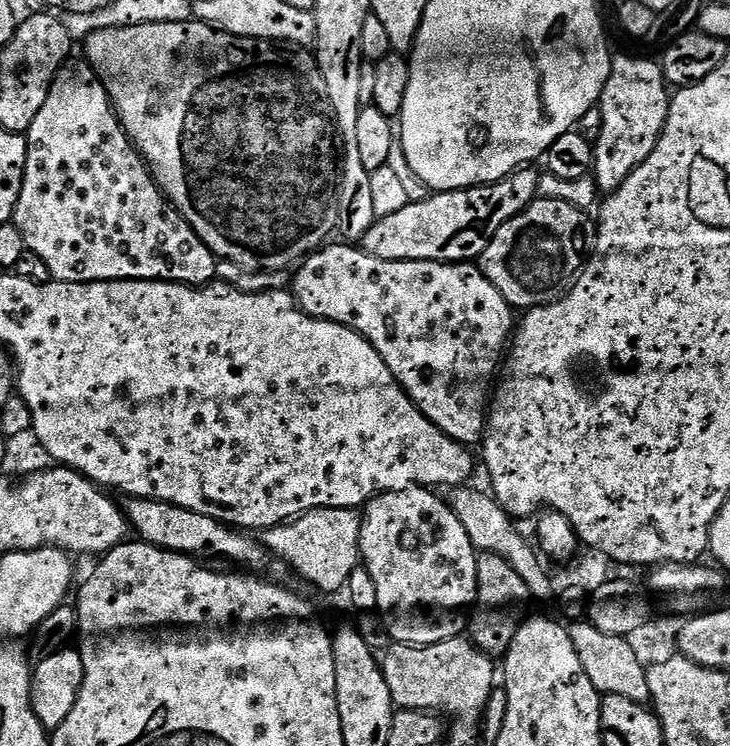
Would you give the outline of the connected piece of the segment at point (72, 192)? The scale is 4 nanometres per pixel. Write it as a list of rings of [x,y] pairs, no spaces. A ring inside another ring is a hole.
[[[69,62],[61,68],[60,73],[54,78],[50,86],[50,94],[46,94],[46,102],[42,110],[38,110],[38,118],[34,118],[34,126],[26,133],[28,138],[28,153],[26,154],[26,170],[22,178],[22,194],[18,198],[14,223],[18,230],[22,230],[25,249],[32,252],[48,267],[48,272],[53,281],[65,284],[95,284],[102,280],[167,280],[178,284],[203,286],[211,284],[217,279],[216,265],[218,263],[213,252],[198,238],[198,234],[188,223],[181,212],[176,209],[161,192],[156,179],[148,170],[144,157],[132,145],[132,139],[120,124],[120,118],[112,106],[112,99],[97,78],[96,72],[87,62]]]

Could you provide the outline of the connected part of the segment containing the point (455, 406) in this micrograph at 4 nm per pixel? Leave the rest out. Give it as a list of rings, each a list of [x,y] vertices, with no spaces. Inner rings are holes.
[[[329,243],[327,246],[313,252],[295,269],[294,275],[291,277],[290,291],[295,296],[296,303],[300,305],[301,310],[306,314],[317,316],[319,320],[333,320],[335,324],[341,324],[358,334],[362,334],[362,338],[366,338],[370,342],[370,346],[374,346],[374,350],[378,350],[378,354],[386,362],[386,366],[394,374],[394,378],[398,381],[400,387],[404,389],[405,394],[419,406],[422,414],[426,414],[426,418],[430,418],[430,422],[434,422],[434,426],[438,426],[438,430],[442,430],[449,438],[457,440],[462,445],[479,445],[484,435],[490,411],[490,401],[494,395],[494,385],[498,380],[496,371],[499,368],[501,371],[502,361],[505,359],[506,349],[509,347],[510,337],[514,332],[514,320],[512,324],[514,309],[512,305],[506,302],[506,298],[502,298],[502,294],[498,294],[498,290],[494,290],[494,286],[485,278],[483,272],[475,263],[443,264],[433,260],[390,262],[382,258],[374,258],[351,243],[339,243]]]

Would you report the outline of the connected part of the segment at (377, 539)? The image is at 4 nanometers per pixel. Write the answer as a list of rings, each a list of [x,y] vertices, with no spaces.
[[[406,488],[397,492],[381,492],[372,497],[362,509],[362,519],[360,521],[360,559],[363,567],[368,569],[370,578],[374,578],[374,586],[378,586],[378,602],[376,607],[381,616],[388,621],[388,633],[392,635],[393,641],[397,644],[437,644],[443,640],[453,639],[457,634],[463,633],[466,628],[464,616],[460,611],[471,609],[476,602],[476,547],[470,542],[470,534],[466,534],[466,529],[462,522],[449,510],[447,503],[443,499],[436,497],[435,491],[422,488]]]

